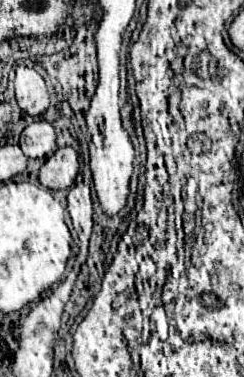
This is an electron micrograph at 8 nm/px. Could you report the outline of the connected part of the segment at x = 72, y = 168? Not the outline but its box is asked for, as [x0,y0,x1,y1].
[39,147,79,189]

